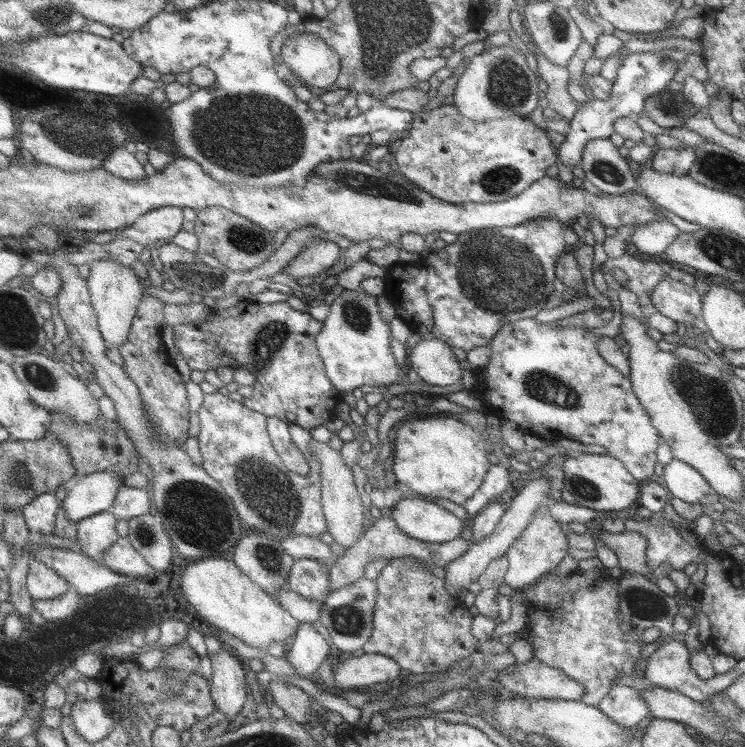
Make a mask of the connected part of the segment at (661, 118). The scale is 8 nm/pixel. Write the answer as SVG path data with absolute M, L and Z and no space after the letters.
M668 86L662 92L649 96L643 106L644 112L664 128L680 127L685 118L698 114L706 115L706 111L687 102L682 91L672 93Z

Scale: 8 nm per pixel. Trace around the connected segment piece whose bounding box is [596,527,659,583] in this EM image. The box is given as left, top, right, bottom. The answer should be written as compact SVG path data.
M600 527L596 536L612 548L618 556L619 567L630 570L636 575L645 576L649 581L656 582L659 574L652 572L647 566L644 553L647 549L647 540L641 534L635 532L610 533L604 532Z

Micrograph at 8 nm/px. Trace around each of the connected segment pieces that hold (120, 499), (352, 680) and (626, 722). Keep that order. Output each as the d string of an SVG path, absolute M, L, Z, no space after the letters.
M124 485L116 497L116 504L111 512L116 514L119 521L129 522L132 518L150 514L152 504L153 495L150 486L135 488Z
M355 653L344 656L344 662L336 666L333 686L338 690L355 690L403 676L398 664L390 657Z
M614 684L597 707L622 728L632 729L644 718L654 718L638 689Z

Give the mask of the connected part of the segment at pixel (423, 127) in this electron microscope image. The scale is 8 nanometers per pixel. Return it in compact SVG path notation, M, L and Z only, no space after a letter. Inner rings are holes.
M440 105L436 109L430 111L417 111L411 120L410 127L400 137L400 146L398 151L391 154L391 160L394 160L394 166L397 173L404 176L408 182L412 182L417 188L424 190L428 194L435 196L437 199L448 201L450 204L464 204L464 203L493 203L502 202L503 200L519 195L524 190L528 189L536 181L540 180L546 175L546 170L556 162L557 152L554 149L555 143L546 135L546 130L540 129L530 119L522 116L505 116L498 120L489 120L488 122L476 122L469 118L464 118L454 105Z

